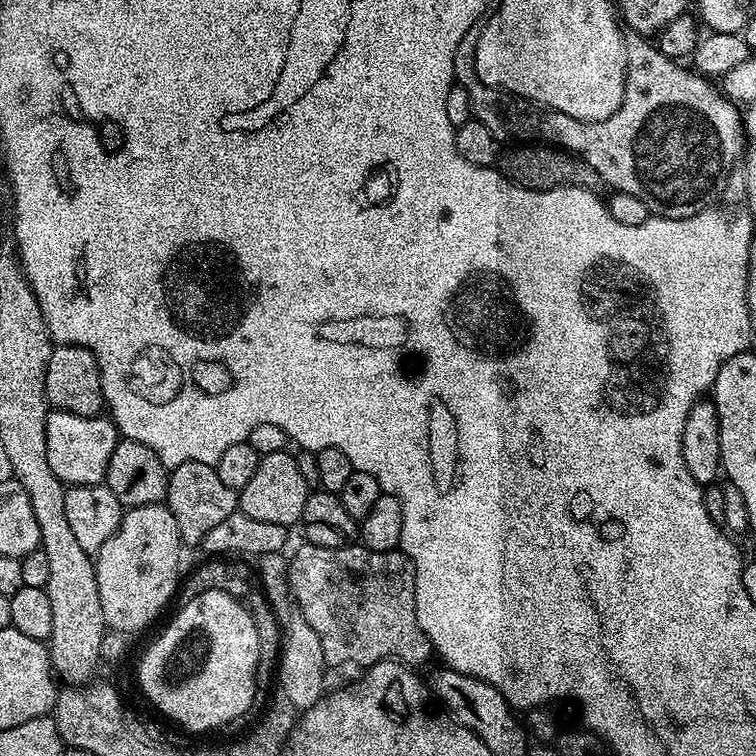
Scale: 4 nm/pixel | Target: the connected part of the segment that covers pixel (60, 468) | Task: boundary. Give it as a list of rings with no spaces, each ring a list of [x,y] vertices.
[[[52,410],[46,418],[46,462],[65,486],[104,484],[117,439],[116,424],[107,415],[79,416]]]

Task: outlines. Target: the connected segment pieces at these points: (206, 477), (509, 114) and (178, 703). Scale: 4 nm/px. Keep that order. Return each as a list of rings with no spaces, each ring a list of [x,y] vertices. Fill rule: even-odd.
[[[182,462],[182,466],[169,471],[166,503],[178,522],[181,541],[185,545],[200,546],[203,545],[206,534],[210,534],[218,522],[230,518],[230,514],[237,511],[238,494],[218,479],[213,465],[206,462]]]
[[[476,26],[466,30],[466,34],[462,34],[462,42],[458,42],[458,50],[454,54],[454,80],[463,86],[466,94],[470,94],[470,106],[475,120],[482,122],[482,126],[486,126],[486,130],[490,130],[498,142],[508,142],[504,140],[513,136],[516,142],[543,142],[562,148],[590,162],[590,166],[598,170],[612,192],[630,194],[646,202],[652,216],[690,218],[717,203],[728,175],[737,167],[739,160],[736,159],[744,152],[741,109],[717,85],[715,88],[712,85],[715,83],[709,77],[701,76],[688,66],[680,68],[684,66],[662,54],[649,37],[629,27],[625,27],[623,33],[626,50],[625,94],[617,112],[605,121],[578,121],[569,114],[541,107],[513,93],[488,88],[475,72],[475,47],[478,46],[480,34],[480,28]]]
[[[206,590],[181,605],[180,613],[145,650],[136,676],[145,698],[166,719],[192,732],[212,732],[238,719],[256,696],[258,630],[248,609],[222,590]]]

